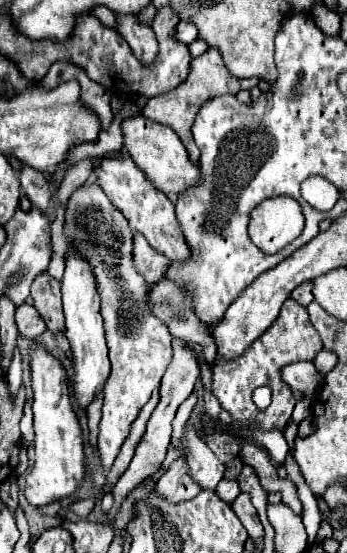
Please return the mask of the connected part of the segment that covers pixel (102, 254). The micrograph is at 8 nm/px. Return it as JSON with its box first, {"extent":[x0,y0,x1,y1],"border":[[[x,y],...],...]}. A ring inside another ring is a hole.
{"extent":[65,182,171,468],"border":[[[97,182],[77,188],[65,206],[65,240],[67,248],[79,250],[91,264],[97,290],[101,296],[101,314],[105,336],[109,340],[111,376],[105,384],[103,418],[99,422],[99,452],[105,468],[111,468],[125,438],[131,432],[139,410],[151,398],[153,388],[161,382],[171,360],[171,332],[159,322],[147,306],[147,282],[133,266],[133,230],[127,218],[111,204]]]}

